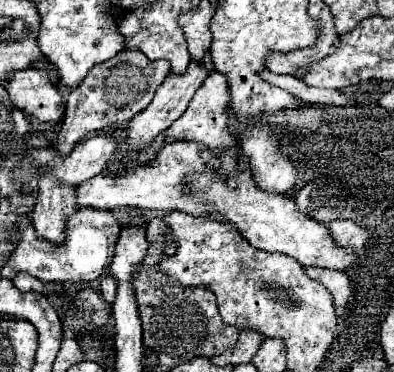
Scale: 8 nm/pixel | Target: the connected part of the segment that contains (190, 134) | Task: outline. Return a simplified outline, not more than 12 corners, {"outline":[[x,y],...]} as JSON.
{"outline":[[213,71],[165,135],[209,149],[237,145],[227,131],[225,75]]}

